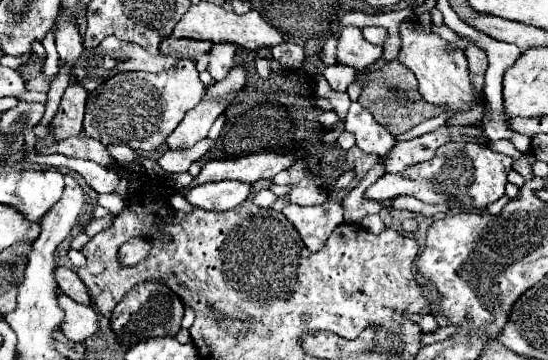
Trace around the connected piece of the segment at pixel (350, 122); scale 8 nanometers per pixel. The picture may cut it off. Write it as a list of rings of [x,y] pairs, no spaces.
[[[351,103],[349,113],[345,117],[345,129],[355,135],[359,149],[380,157],[391,151],[397,143],[395,137],[385,127],[381,127],[373,119],[373,115],[369,115],[369,111],[363,111],[359,103]]]

